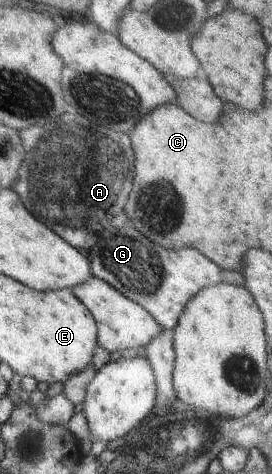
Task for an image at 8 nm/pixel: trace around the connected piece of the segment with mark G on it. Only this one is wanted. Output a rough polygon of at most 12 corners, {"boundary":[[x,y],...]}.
{"boundary":[[107,228],[90,272],[173,330],[202,288],[245,284],[195,248]]}

